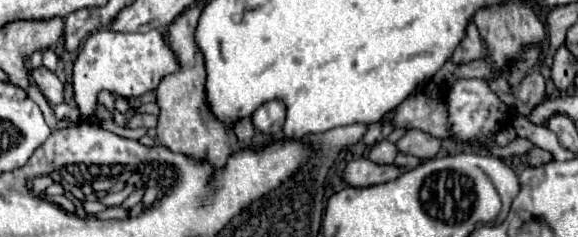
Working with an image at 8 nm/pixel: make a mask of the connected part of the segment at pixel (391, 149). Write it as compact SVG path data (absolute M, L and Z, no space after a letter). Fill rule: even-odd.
M385 140L385 142L379 142L377 146L373 146L373 148L369 150L369 156L367 156L367 158L369 158L371 162L375 162L375 164L393 164L395 156L397 156L395 144L391 144L389 140Z

